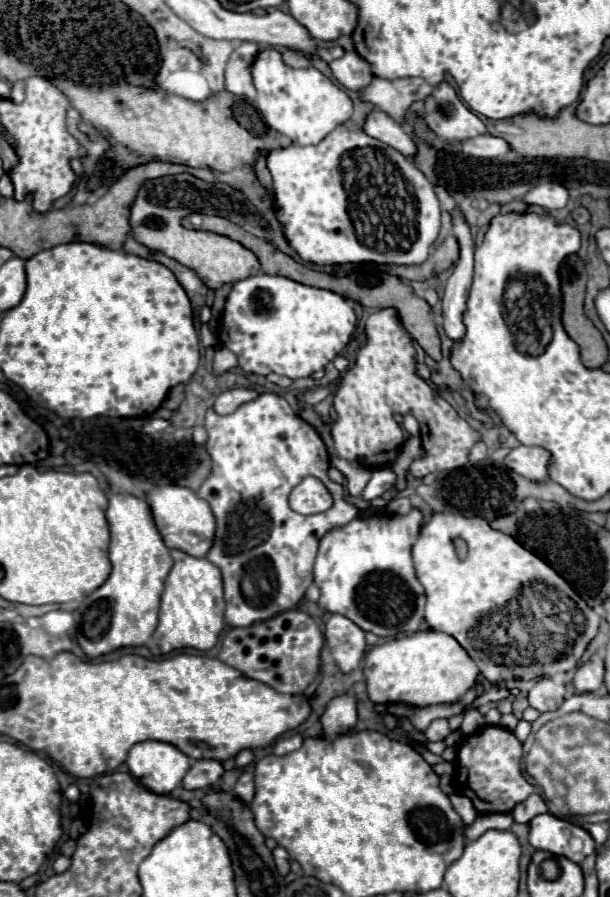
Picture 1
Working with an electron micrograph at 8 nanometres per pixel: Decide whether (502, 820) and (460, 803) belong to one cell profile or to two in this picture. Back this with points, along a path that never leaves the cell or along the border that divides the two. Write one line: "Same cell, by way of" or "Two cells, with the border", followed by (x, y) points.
Two cells, with the border (464, 825), (471, 825), (471, 823), (473, 823), (473, 821), (475, 821), (475, 819), (477, 818), (478, 814)

